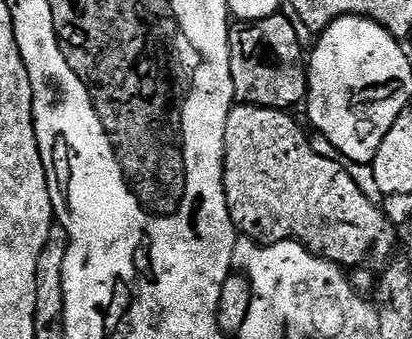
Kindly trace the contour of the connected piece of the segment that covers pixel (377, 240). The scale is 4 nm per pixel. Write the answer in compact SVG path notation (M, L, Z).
M252 104L232 107L225 122L223 185L231 221L236 229L258 245L297 240L306 244L314 256L331 260L347 270L366 265L363 263L367 256L371 256L372 262L378 266L386 265L395 252L395 228L387 221L386 214L363 193L362 186L342 168L344 165L335 160L315 152L302 126L286 111L258 108Z

